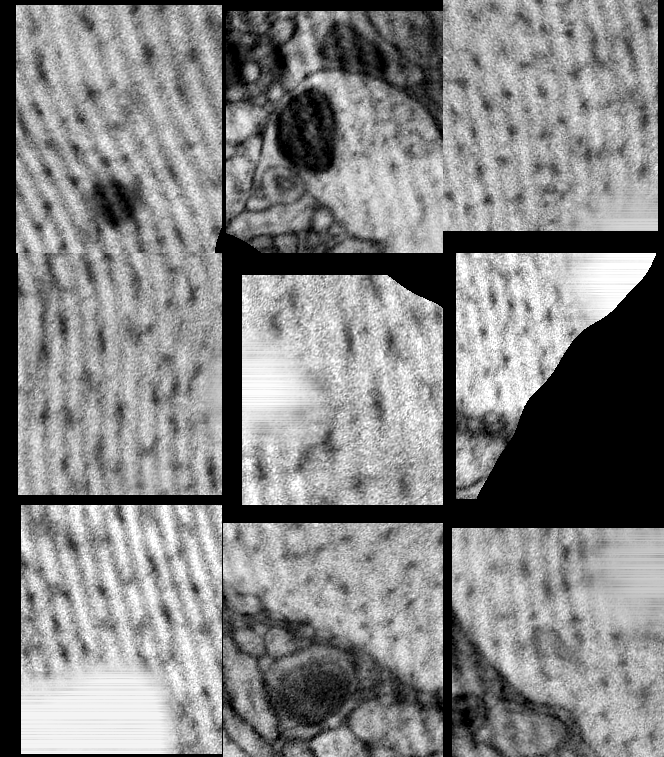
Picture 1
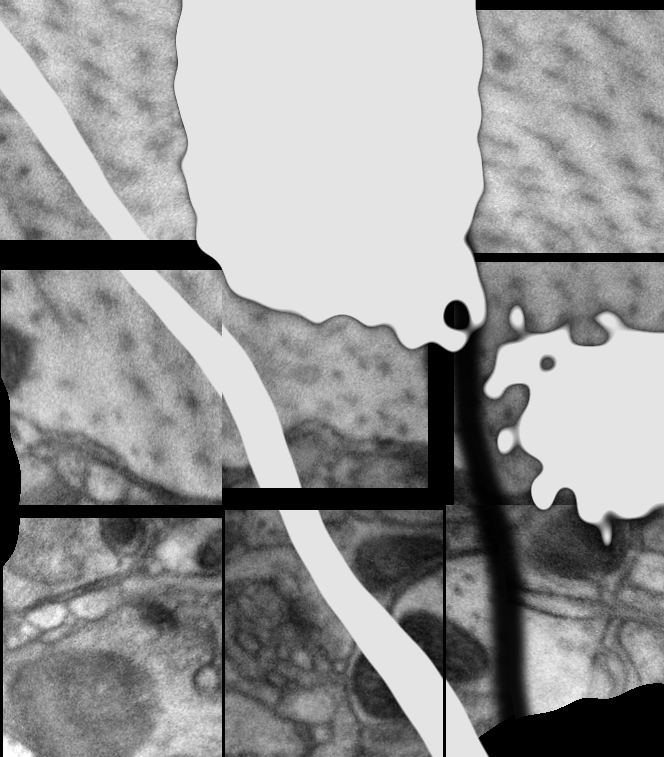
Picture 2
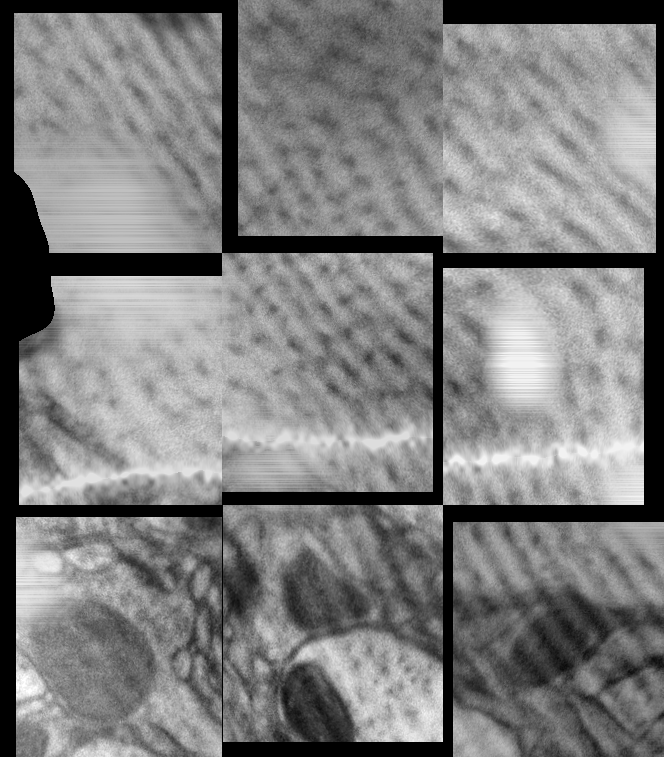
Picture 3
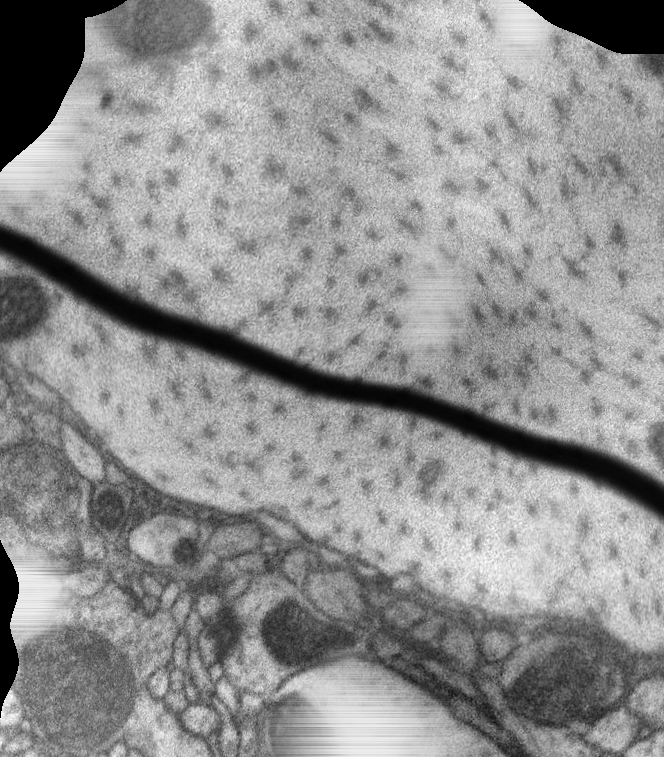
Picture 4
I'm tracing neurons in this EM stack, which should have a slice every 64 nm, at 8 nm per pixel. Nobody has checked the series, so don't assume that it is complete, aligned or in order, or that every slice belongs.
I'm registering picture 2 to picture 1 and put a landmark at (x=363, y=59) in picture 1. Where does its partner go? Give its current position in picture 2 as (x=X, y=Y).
(x=421, y=556)

